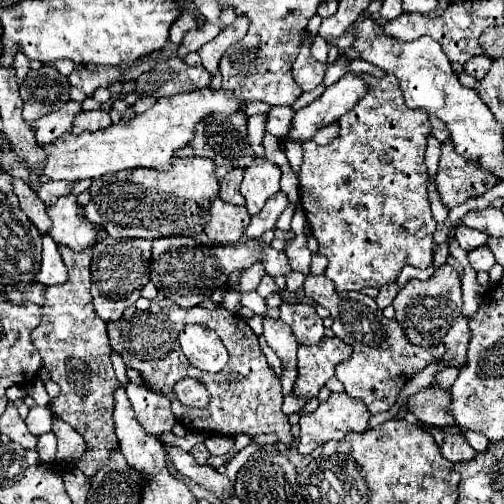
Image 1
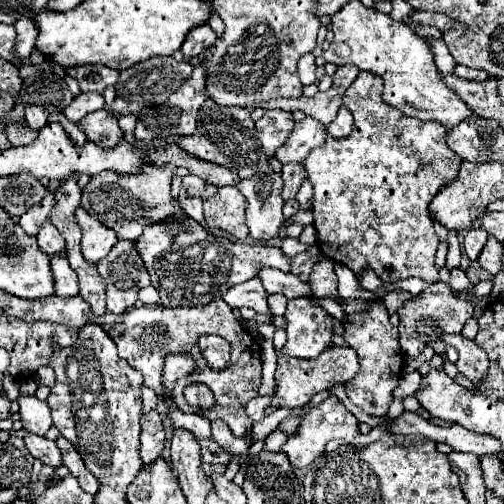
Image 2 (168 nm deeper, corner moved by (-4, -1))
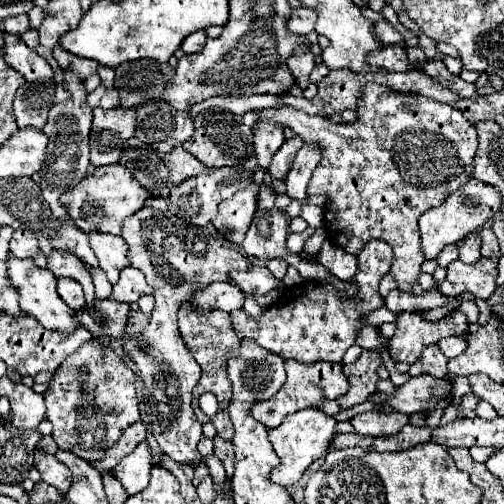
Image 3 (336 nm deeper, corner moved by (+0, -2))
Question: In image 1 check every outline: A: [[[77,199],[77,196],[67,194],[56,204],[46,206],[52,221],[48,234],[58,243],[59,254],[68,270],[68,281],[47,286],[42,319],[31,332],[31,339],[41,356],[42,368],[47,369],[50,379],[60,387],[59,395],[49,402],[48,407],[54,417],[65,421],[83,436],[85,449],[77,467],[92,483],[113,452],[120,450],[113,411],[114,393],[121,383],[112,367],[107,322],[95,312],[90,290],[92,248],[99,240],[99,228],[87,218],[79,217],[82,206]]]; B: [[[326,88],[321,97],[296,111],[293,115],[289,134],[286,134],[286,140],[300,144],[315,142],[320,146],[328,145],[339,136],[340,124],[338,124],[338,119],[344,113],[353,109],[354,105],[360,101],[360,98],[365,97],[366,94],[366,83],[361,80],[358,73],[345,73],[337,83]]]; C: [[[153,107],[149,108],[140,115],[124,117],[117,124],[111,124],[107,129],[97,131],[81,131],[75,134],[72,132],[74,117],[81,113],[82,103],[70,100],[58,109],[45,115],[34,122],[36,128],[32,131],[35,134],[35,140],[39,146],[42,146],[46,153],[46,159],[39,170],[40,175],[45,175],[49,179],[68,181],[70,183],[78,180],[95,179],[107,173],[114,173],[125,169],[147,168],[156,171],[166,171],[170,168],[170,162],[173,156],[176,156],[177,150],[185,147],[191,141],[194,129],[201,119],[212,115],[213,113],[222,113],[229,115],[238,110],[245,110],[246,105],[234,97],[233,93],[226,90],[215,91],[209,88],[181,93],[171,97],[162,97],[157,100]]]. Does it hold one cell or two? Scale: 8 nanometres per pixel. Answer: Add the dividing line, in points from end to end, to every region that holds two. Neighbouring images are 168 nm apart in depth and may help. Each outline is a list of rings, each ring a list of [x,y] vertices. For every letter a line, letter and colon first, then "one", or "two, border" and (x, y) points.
A: two, border (58, 244), (66, 244), (74, 251), (80, 251), (88, 247), (91, 248)
B: two, border (337, 122), (334, 121), (320, 128), (312, 137), (312, 141)
C: two, border (71, 132), (65, 132), (50, 142), (41, 145)

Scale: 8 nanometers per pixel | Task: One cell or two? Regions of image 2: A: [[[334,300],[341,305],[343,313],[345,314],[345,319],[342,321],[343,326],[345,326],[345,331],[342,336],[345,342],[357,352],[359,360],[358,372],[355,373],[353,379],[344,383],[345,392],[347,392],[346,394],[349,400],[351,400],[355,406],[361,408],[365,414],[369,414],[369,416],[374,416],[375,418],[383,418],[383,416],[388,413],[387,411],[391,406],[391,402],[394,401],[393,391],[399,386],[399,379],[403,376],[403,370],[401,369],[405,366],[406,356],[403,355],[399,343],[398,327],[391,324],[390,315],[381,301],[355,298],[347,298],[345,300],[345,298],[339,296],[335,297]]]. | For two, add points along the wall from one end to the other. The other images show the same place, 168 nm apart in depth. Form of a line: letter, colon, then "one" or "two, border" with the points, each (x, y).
A: one

